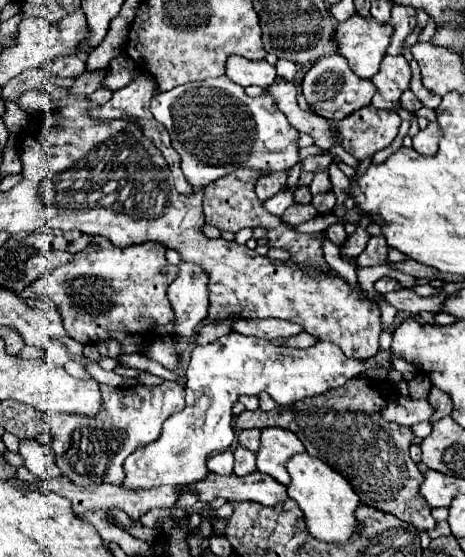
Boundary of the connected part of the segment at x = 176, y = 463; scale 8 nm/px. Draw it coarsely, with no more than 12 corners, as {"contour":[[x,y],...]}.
{"contour":[[238,332],[196,346],[186,408],[124,460],[128,490],[204,480],[234,442],[232,404],[280,406],[392,370],[390,334],[368,360]]}

